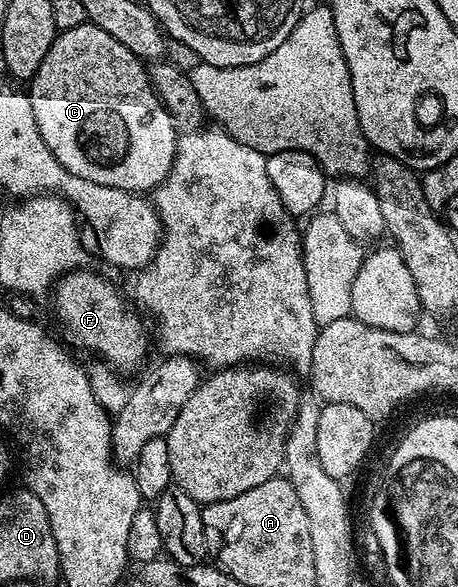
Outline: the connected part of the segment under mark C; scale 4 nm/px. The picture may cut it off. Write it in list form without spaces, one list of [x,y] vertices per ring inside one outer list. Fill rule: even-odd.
[[[90,22],[79,25],[79,29],[67,29],[60,32],[53,39],[51,49],[47,49],[47,57],[43,57],[43,65],[39,65],[35,77],[28,80],[27,94],[31,101],[31,109],[35,112],[35,125],[39,125],[39,137],[43,137],[47,149],[51,149],[55,161],[59,161],[59,165],[63,165],[63,169],[67,169],[67,173],[71,173],[83,181],[95,181],[95,185],[111,185],[111,189],[123,189],[138,193],[152,192],[153,188],[158,187],[167,177],[177,152],[179,138],[177,126],[171,121],[171,113],[167,113],[167,109],[159,101],[159,97],[149,81],[146,64],[138,59],[135,53],[131,53],[131,49],[127,49],[127,45],[119,45],[119,41],[115,41],[115,37],[111,37],[111,33],[103,33],[103,29],[99,29]]]

